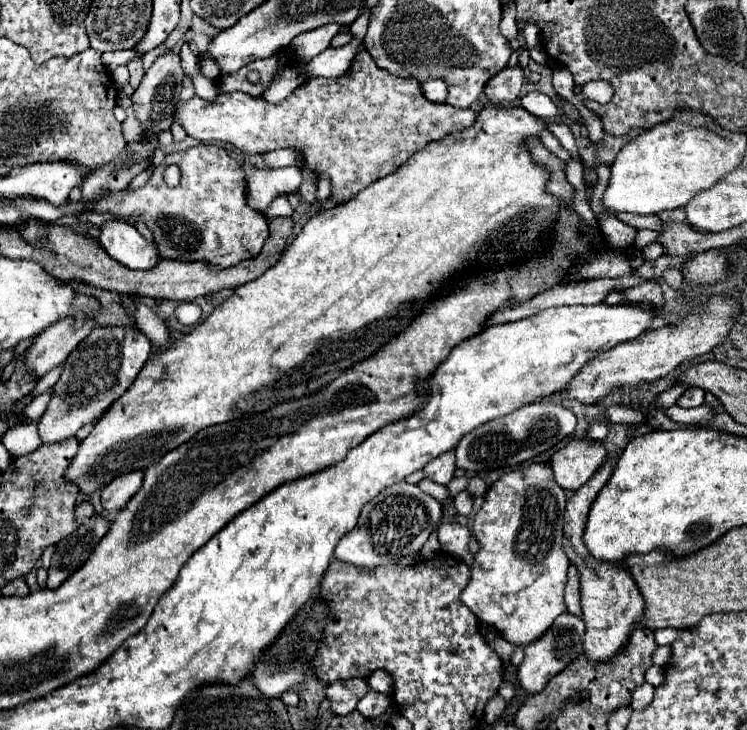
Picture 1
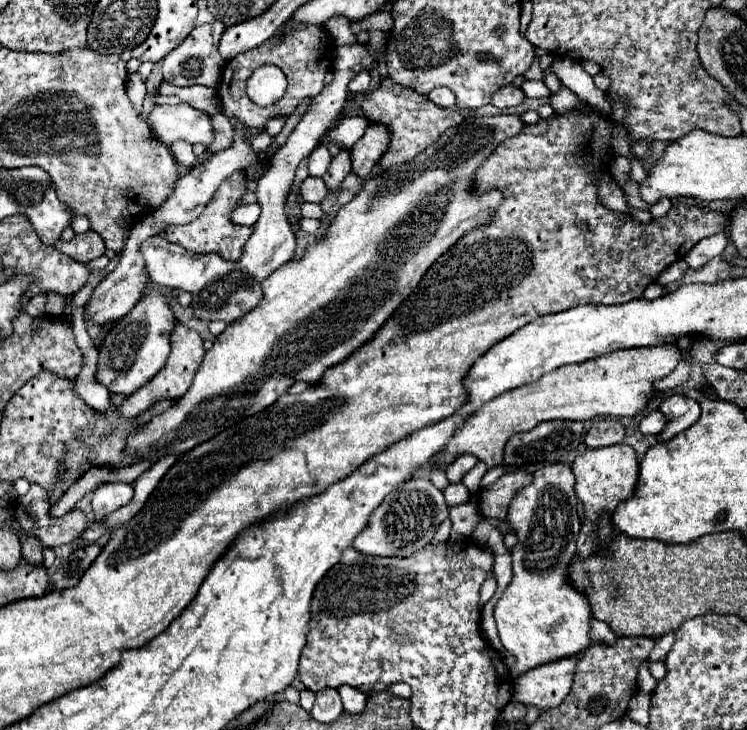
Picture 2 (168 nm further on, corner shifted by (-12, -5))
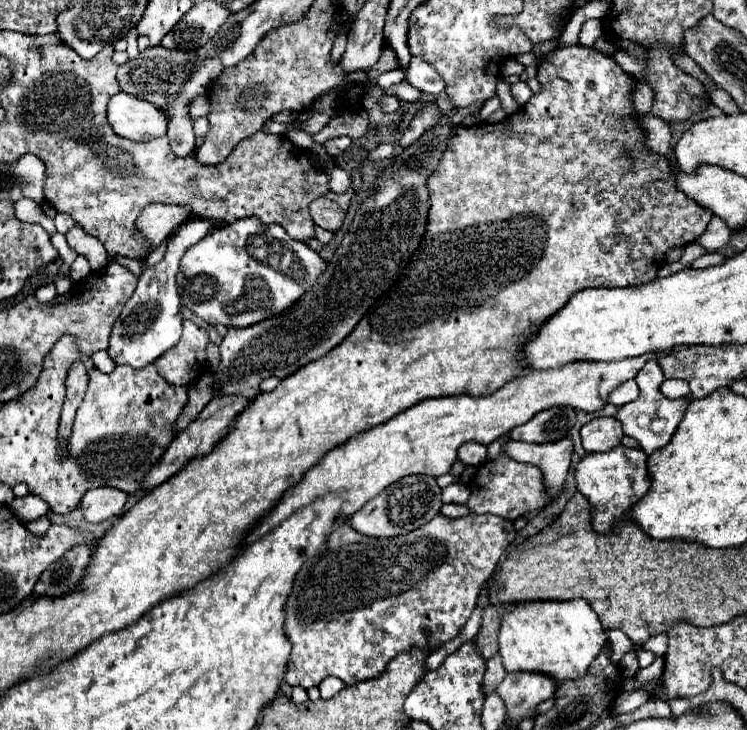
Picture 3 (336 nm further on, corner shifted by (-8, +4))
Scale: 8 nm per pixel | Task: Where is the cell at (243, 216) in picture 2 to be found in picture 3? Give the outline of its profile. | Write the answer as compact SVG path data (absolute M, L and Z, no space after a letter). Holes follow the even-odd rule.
M208 218L186 220L182 226L178 226L168 236L168 248L166 248L164 260L152 268L144 268L142 276L138 278L138 286L136 286L132 298L122 308L118 320L114 322L112 334L110 334L108 356L118 366L144 368L180 340L182 314L180 314L180 296L178 296L178 288L176 288L176 274L178 274L180 258L188 246L196 244L198 240L208 236L212 230L214 230L214 226L212 226L212 222L208 222Z

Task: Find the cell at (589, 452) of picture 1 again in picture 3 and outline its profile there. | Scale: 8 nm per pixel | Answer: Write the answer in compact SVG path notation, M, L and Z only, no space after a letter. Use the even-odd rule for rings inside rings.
M618 444L608 452L586 454L576 464L576 488L590 502L592 526L602 534L610 534L610 526L628 514L628 506L638 502L650 486L646 470L646 454L640 448L628 448Z

